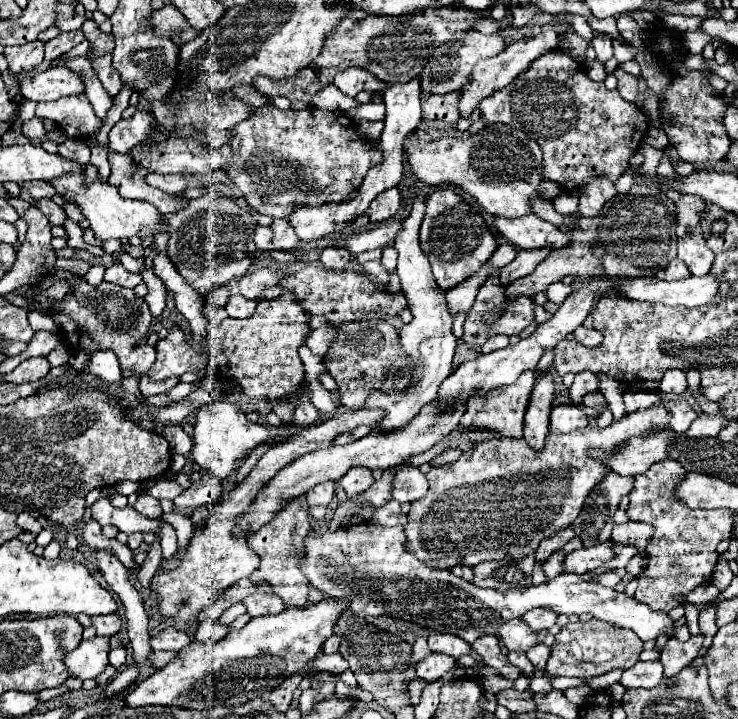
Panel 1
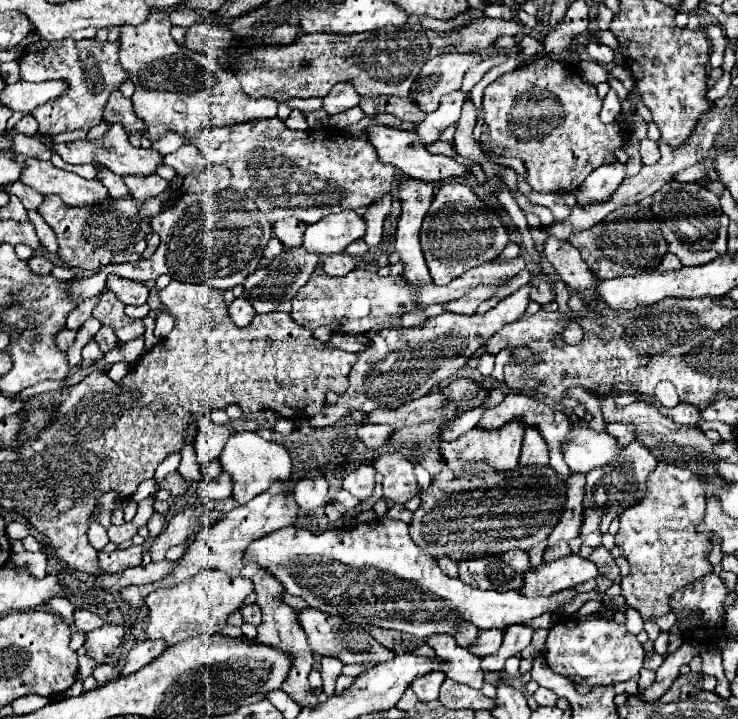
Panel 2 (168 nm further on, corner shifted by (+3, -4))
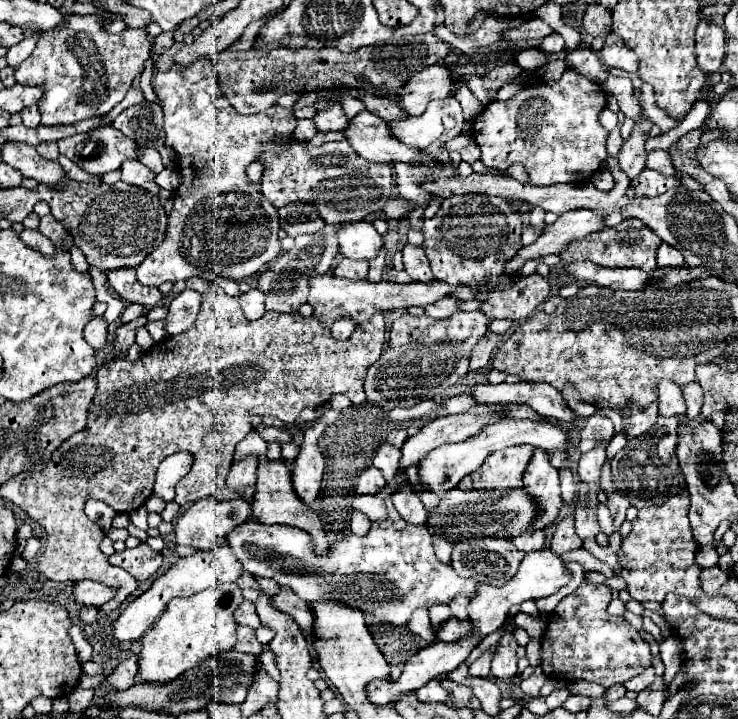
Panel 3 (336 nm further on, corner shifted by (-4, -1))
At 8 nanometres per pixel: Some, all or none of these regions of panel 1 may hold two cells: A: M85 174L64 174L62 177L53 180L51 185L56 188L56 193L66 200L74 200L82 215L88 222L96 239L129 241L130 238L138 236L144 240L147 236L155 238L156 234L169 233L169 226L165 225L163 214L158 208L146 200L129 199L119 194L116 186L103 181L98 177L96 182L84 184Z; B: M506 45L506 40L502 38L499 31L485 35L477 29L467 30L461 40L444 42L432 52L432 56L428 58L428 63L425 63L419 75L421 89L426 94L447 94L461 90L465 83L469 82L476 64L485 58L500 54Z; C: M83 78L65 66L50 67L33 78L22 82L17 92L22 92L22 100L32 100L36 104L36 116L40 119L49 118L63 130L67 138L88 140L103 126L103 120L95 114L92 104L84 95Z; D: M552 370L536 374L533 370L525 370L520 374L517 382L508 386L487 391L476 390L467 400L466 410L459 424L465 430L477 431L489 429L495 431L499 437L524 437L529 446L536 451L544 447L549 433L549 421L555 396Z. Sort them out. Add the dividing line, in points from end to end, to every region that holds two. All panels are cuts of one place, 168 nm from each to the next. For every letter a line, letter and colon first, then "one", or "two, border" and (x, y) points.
A: one
B: one
C: two, border (83, 93), (66, 95), (55, 100), (45, 100), (37, 103)
D: two, border (535, 373), (534, 383), (522, 420), (523, 436)

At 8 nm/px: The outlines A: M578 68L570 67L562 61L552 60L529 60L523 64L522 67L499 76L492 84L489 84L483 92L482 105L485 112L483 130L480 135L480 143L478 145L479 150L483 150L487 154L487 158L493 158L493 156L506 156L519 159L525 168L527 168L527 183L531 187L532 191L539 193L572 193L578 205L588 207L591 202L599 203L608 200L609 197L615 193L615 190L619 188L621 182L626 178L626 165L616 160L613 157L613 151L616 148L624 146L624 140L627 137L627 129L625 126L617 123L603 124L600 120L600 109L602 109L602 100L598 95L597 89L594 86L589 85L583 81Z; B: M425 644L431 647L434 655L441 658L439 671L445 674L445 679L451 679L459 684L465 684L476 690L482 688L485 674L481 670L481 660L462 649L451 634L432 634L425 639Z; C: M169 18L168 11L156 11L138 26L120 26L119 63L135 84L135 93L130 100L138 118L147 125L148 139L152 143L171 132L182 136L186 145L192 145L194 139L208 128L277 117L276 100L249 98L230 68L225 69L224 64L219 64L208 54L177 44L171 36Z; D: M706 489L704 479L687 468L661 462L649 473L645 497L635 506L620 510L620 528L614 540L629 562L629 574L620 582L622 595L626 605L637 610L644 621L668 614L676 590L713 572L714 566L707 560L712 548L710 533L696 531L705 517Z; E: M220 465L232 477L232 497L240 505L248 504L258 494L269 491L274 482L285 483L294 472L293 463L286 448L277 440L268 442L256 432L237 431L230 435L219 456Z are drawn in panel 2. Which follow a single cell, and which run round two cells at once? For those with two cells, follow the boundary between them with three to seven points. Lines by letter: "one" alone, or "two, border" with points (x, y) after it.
A: two, border (617, 161), (601, 164), (596, 167), (572, 193)
B: one
C: one
D: one
E: one

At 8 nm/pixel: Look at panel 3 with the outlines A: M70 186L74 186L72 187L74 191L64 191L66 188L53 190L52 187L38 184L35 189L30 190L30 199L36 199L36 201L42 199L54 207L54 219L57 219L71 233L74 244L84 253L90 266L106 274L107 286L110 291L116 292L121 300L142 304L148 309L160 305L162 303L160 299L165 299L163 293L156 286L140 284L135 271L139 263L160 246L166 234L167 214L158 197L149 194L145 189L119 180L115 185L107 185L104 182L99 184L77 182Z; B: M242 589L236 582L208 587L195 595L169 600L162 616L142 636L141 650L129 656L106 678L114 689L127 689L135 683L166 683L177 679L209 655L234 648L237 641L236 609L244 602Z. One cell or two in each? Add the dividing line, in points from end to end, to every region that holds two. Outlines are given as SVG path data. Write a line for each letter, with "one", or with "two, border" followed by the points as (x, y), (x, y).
A: two, border (134, 268), (125, 267), (109, 270), (106, 274)
B: two, border (138, 653), (139, 668), (138, 674), (134, 679), (135, 682)

